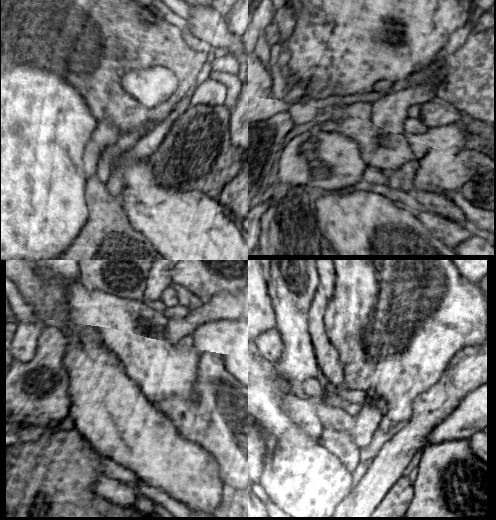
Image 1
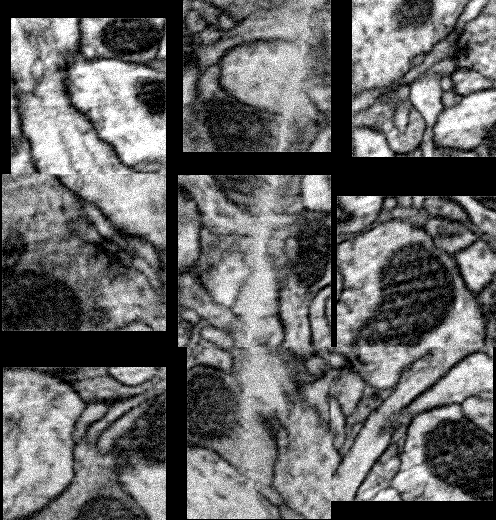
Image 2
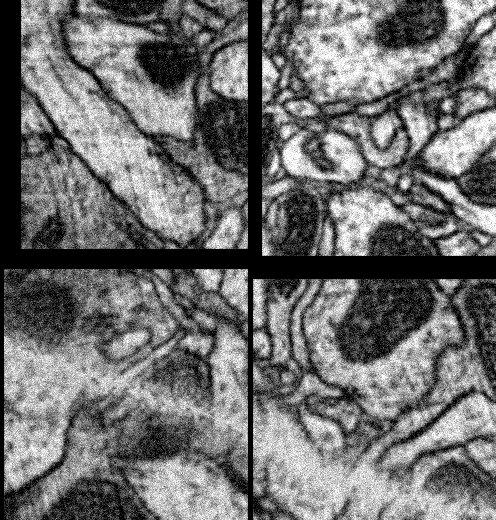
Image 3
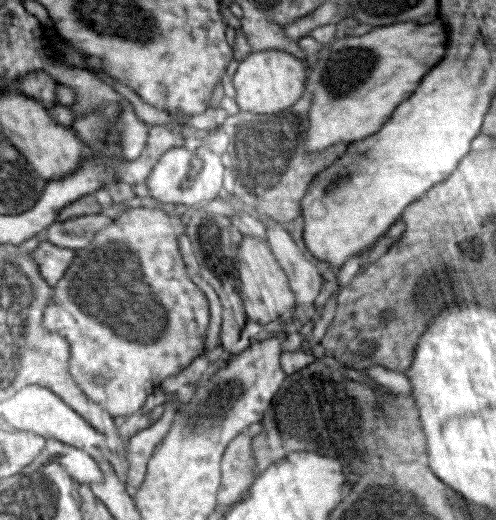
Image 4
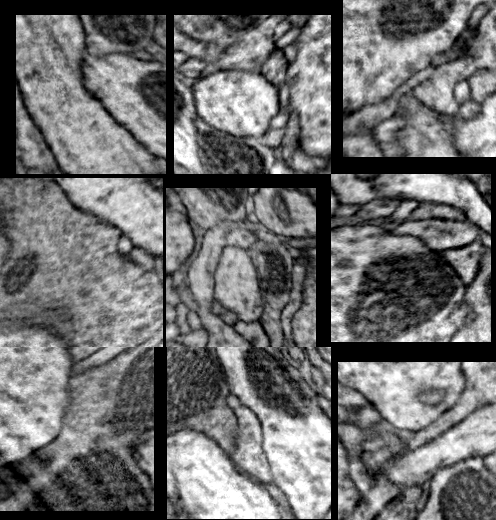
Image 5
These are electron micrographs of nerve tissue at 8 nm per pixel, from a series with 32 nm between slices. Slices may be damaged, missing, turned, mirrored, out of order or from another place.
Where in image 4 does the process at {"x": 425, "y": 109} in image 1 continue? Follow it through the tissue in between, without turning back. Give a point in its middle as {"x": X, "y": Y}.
{"x": 36, "y": 84}

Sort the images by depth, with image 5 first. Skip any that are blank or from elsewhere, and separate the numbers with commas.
5, 4, 3, 2, 1

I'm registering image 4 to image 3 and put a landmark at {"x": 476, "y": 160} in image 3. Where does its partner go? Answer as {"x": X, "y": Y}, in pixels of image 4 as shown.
{"x": 29, "y": 162}

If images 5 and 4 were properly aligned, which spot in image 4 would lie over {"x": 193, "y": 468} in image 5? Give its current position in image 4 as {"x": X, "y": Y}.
{"x": 293, "y": 492}

